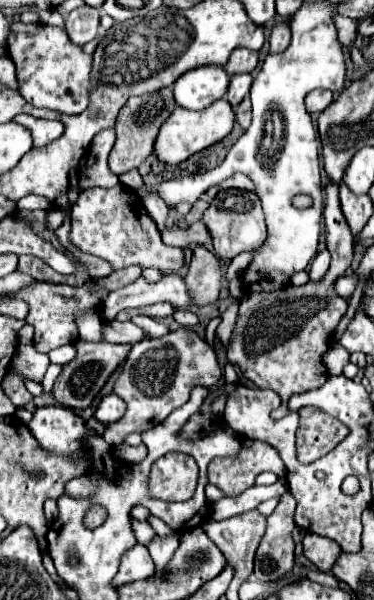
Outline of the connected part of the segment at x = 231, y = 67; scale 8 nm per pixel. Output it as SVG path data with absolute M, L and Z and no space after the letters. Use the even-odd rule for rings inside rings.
M236 49L228 63L226 63L226 71L230 75L236 75L236 73L252 73L258 65L258 53L252 51L252 49Z

